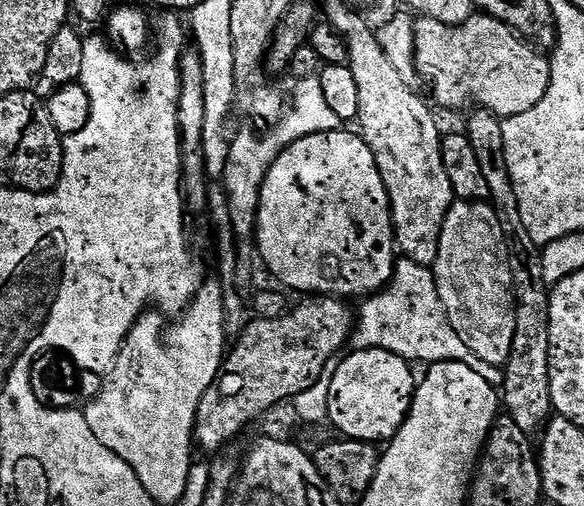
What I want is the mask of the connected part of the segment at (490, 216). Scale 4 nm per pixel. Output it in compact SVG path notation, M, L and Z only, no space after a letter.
M454 199L451 210L443 222L443 234L439 234L439 254L432 269L439 298L449 315L451 326L467 342L467 350L475 354L487 366L504 366L511 354L511 342L515 342L515 316L517 299L513 296L513 279L507 242L499 214L492 203L483 200Z

